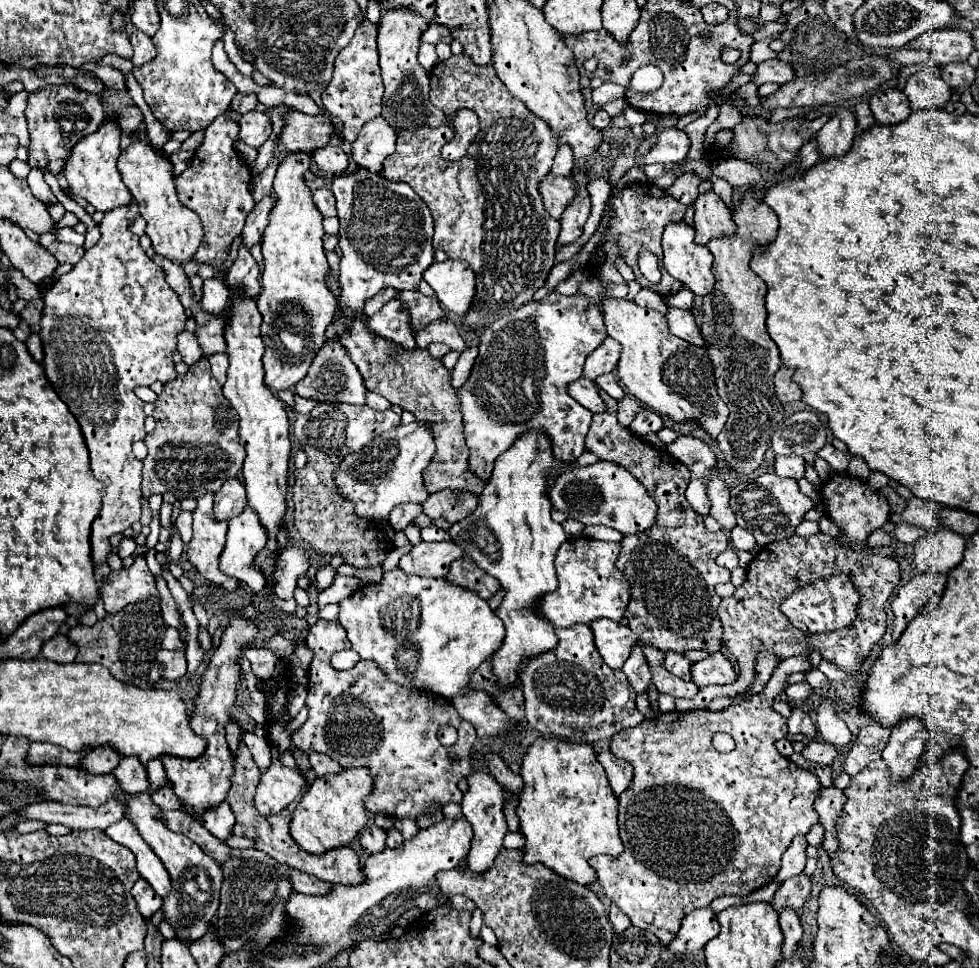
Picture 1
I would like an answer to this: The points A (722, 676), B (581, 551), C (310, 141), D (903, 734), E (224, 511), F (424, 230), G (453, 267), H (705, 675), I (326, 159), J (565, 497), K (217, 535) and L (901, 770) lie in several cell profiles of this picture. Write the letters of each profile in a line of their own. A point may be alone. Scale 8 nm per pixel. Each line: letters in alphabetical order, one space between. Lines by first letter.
A H
B
C
D L
E
F
G
I
J
K

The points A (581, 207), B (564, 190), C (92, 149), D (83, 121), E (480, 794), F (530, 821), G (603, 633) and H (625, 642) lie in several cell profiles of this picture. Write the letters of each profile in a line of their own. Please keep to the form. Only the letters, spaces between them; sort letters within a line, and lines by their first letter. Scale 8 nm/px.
A
B
C
D
E
F
G H

